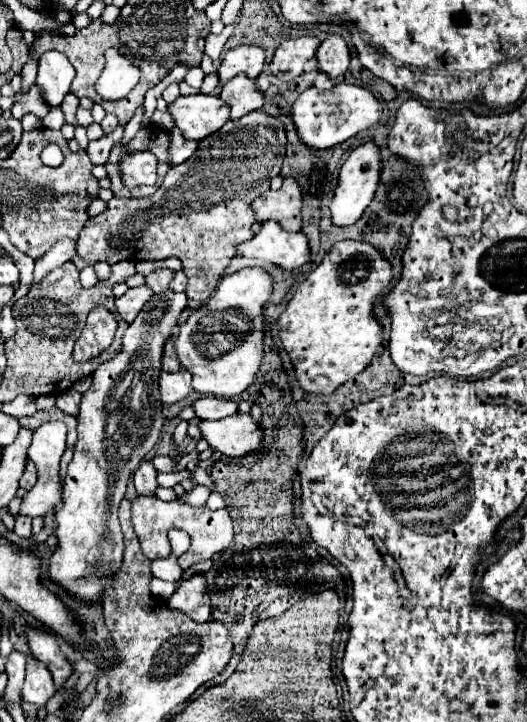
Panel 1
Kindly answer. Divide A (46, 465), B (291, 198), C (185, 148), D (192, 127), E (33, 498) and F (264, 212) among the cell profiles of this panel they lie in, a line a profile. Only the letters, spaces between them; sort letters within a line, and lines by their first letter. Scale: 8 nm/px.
A E
B F
C
D

